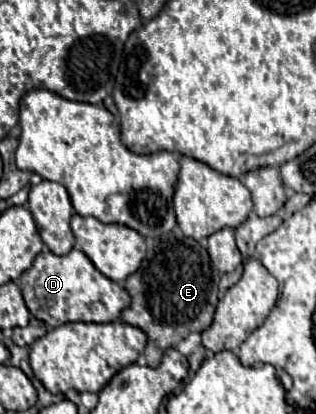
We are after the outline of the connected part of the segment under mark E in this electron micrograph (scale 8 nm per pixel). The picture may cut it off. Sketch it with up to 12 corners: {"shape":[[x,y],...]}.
{"shape":[[180,232],[126,278],[120,320],[166,348],[212,324],[206,248]]}

